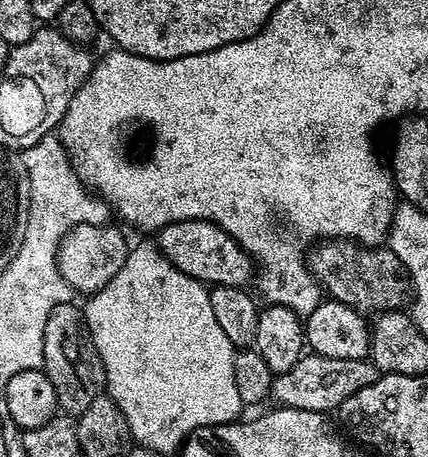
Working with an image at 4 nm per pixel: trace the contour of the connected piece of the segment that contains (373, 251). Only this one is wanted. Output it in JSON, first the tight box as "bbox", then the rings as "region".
{"bbox":[306,240,411,312],"region":[[[322,240],[309,247],[306,265],[309,277],[322,282],[333,301],[348,304],[353,310],[385,312],[411,305],[410,273],[389,248],[371,248],[355,241]]]}

